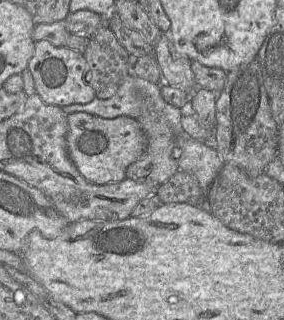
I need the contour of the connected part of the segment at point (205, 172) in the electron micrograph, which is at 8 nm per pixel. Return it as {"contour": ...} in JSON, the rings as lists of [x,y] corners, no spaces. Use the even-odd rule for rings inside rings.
{"contour":[[[182,136],[176,137],[176,147],[181,149],[179,170],[194,175],[203,191],[210,188],[225,164],[217,149]]]}

